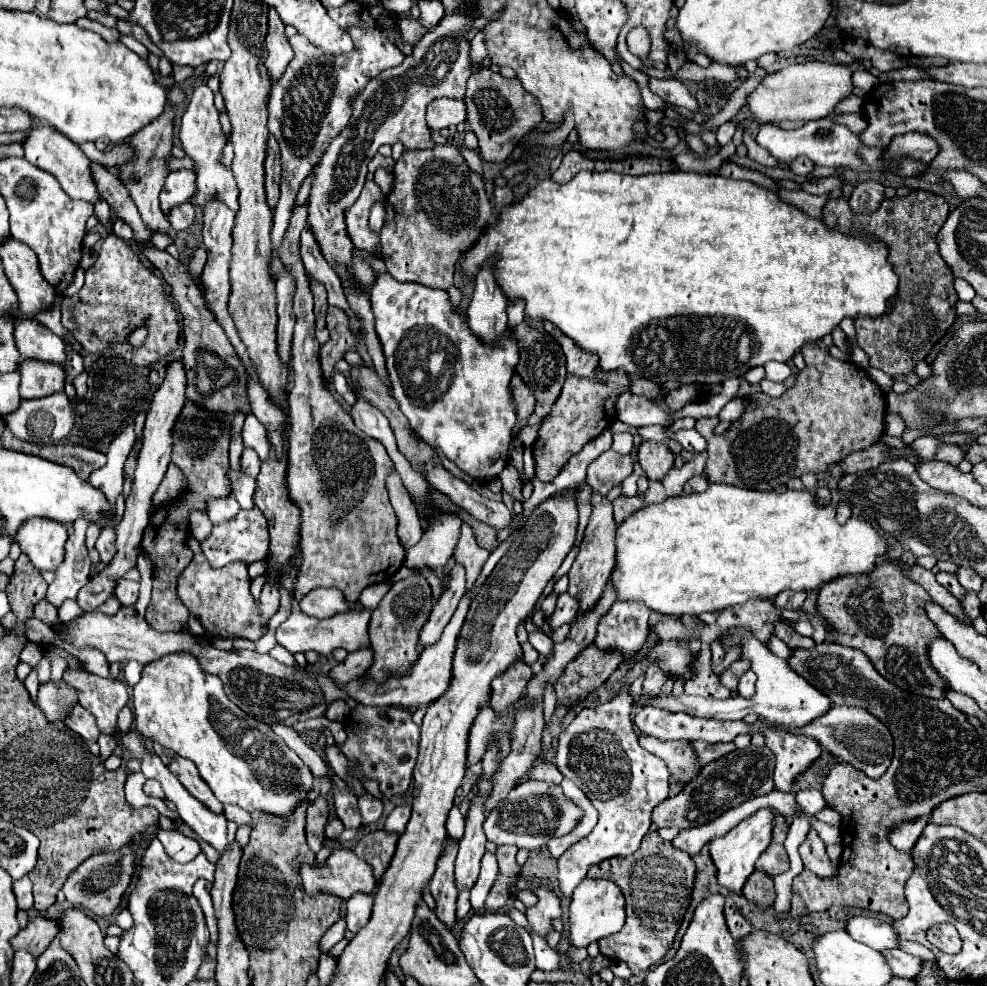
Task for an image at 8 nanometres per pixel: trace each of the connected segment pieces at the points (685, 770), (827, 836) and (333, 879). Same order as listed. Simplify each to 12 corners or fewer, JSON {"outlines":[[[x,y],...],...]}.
{"outlines":[[[639,736],[639,746],[661,758],[671,782],[687,786],[701,770],[687,740]],[[815,816],[809,824],[819,832],[825,844],[841,844],[839,828],[819,822]],[[337,848],[325,866],[301,868],[307,894],[373,894],[373,868]]]}

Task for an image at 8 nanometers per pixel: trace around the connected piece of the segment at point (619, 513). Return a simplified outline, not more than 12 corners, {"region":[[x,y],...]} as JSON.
{"region":[[617,498],[613,502],[615,522],[643,508],[641,498]]}

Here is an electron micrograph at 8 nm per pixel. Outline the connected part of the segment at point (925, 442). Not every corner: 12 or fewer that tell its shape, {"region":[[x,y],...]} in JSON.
{"region":[[933,434],[921,436],[911,444],[923,460],[933,460],[939,440]]}

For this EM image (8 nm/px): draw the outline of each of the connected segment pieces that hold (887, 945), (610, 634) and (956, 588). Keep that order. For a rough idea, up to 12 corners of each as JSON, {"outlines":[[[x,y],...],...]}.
{"outlines":[[[855,916],[847,934],[879,952],[899,948],[889,922]],[[615,600],[595,644],[633,656],[649,636],[651,610]],[[939,572],[937,582],[957,600],[965,596],[965,588],[953,574]]]}

